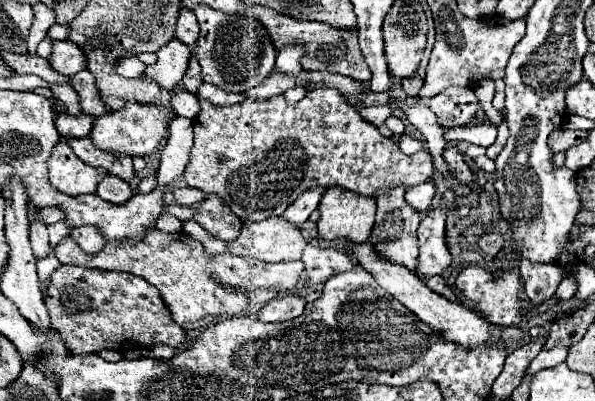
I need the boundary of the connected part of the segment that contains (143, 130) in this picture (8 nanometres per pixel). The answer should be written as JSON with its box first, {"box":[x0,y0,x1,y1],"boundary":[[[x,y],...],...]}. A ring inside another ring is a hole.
{"box":[90,104,168,156],"boundary":[[[126,104],[126,108],[118,112],[110,112],[94,120],[94,128],[90,138],[96,148],[110,152],[114,156],[150,156],[158,150],[160,142],[168,136],[168,112],[160,106],[150,104]]]}

